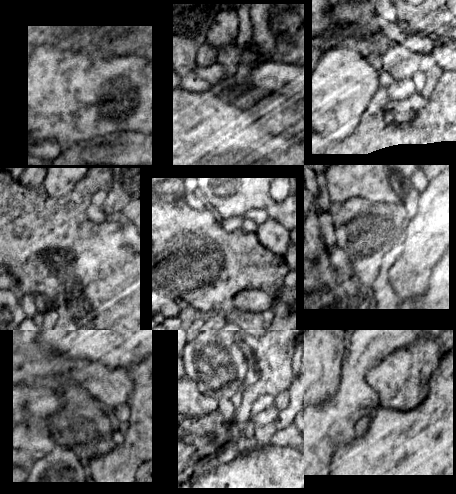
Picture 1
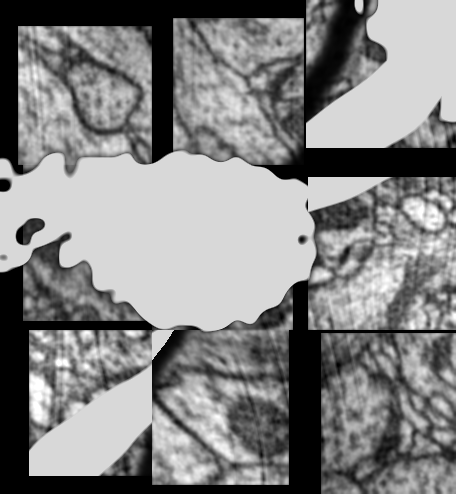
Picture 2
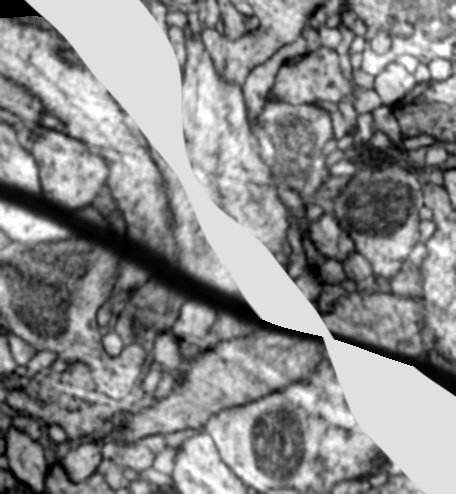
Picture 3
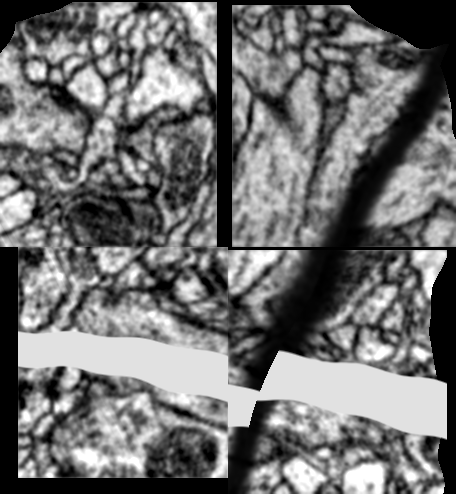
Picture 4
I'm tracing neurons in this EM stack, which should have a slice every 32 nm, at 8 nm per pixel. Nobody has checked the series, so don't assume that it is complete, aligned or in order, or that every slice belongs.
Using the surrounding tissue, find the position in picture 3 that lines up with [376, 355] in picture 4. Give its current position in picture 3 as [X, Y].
[0, 365]

